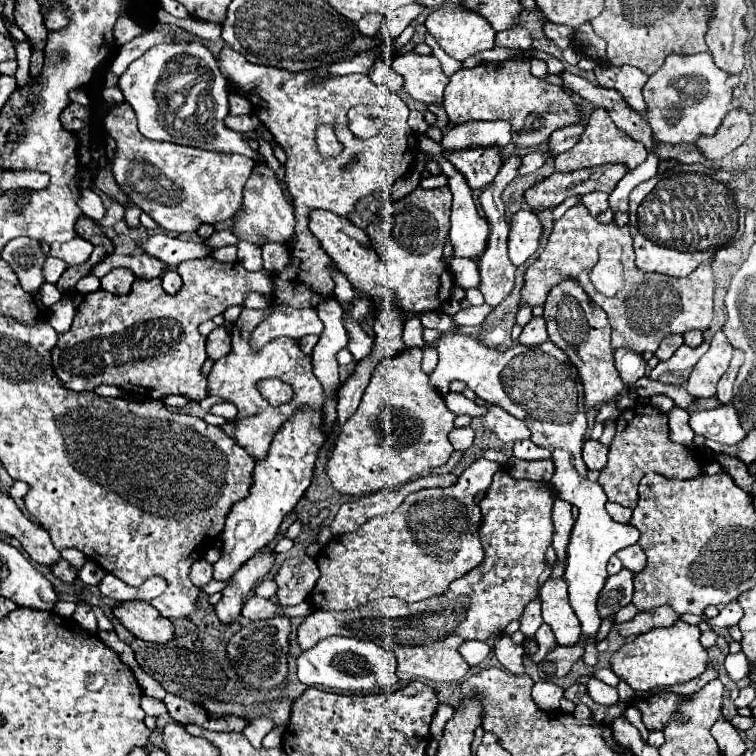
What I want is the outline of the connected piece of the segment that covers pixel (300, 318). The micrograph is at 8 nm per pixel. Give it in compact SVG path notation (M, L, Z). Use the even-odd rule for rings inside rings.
M279 305L257 325L251 333L251 347L263 349L271 339L291 337L301 339L305 335L321 335L323 323L317 317L315 309L293 309L287 305Z

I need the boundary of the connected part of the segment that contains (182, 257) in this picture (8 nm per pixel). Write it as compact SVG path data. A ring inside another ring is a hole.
M165 233L153 235L147 241L141 241L141 247L161 259L165 265L169 265L171 269L175 269L179 263L189 261L189 259L201 259L211 255L215 249L209 247L203 239L201 241L181 241L177 237L169 237Z

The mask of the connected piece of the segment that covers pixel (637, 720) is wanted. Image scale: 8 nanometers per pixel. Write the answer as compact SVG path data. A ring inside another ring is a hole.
M629 706L625 713L625 718L633 725L635 726L638 731L640 732L640 735L642 736L642 739L644 741L648 740L648 734L649 731L645 727L644 723L642 722L641 712L636 709L634 706Z

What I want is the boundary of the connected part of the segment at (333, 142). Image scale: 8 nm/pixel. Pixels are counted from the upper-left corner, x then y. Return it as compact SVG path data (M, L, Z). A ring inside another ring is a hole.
M321 125L321 127L317 129L317 145L319 145L319 153L323 153L325 157L337 155L337 153L341 151L341 145L339 145L339 141L335 139L333 129L327 127L327 125Z

